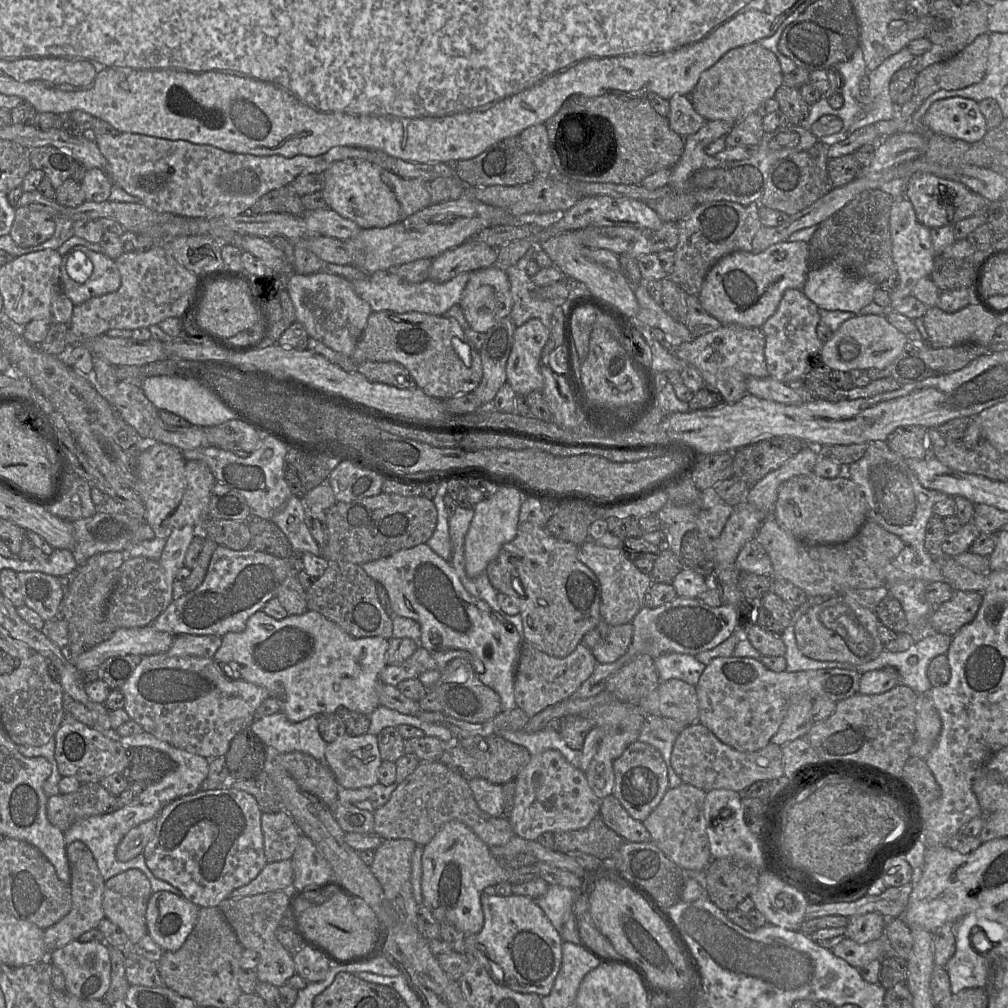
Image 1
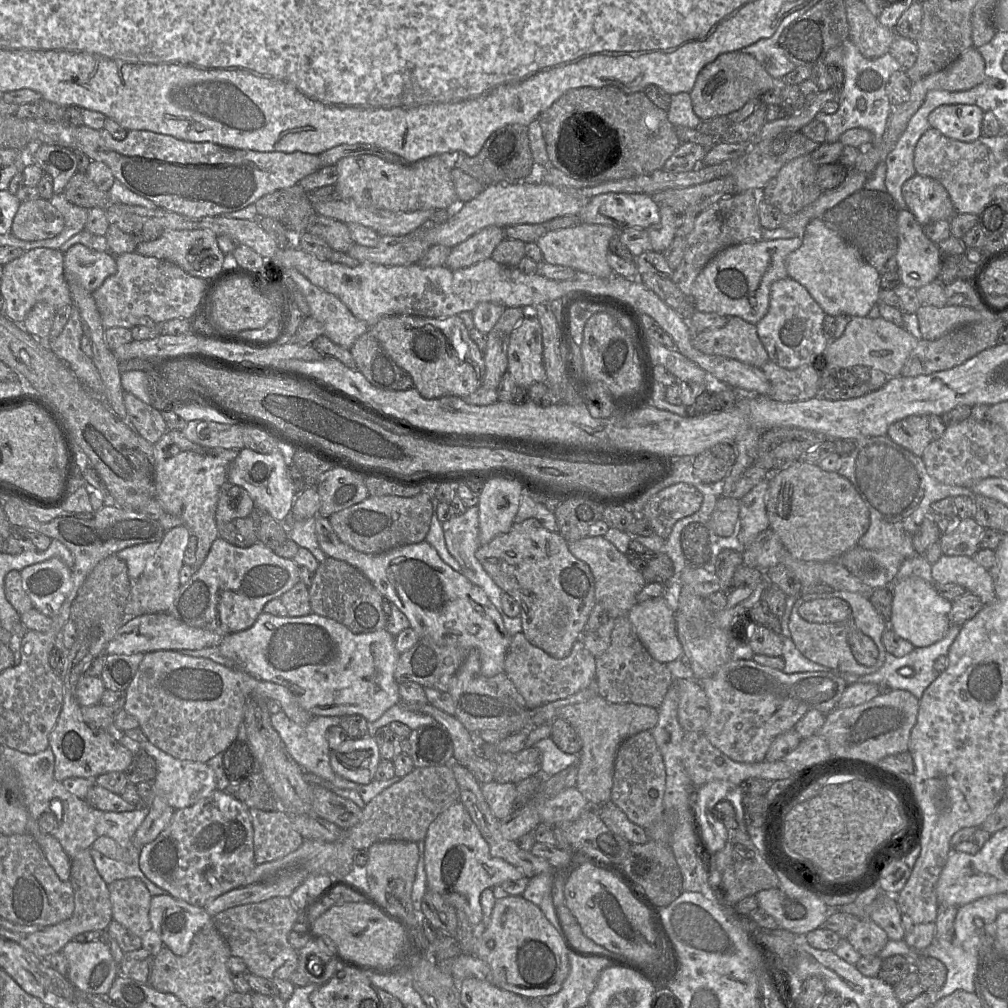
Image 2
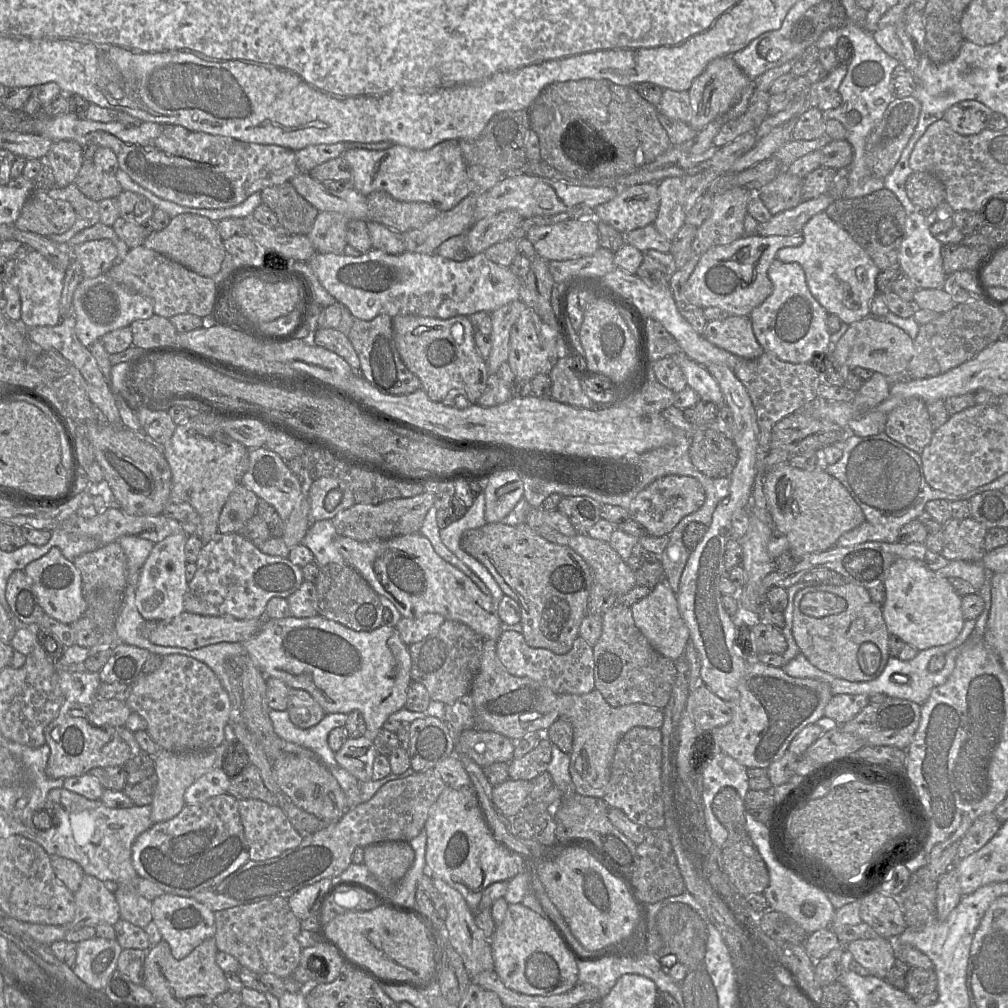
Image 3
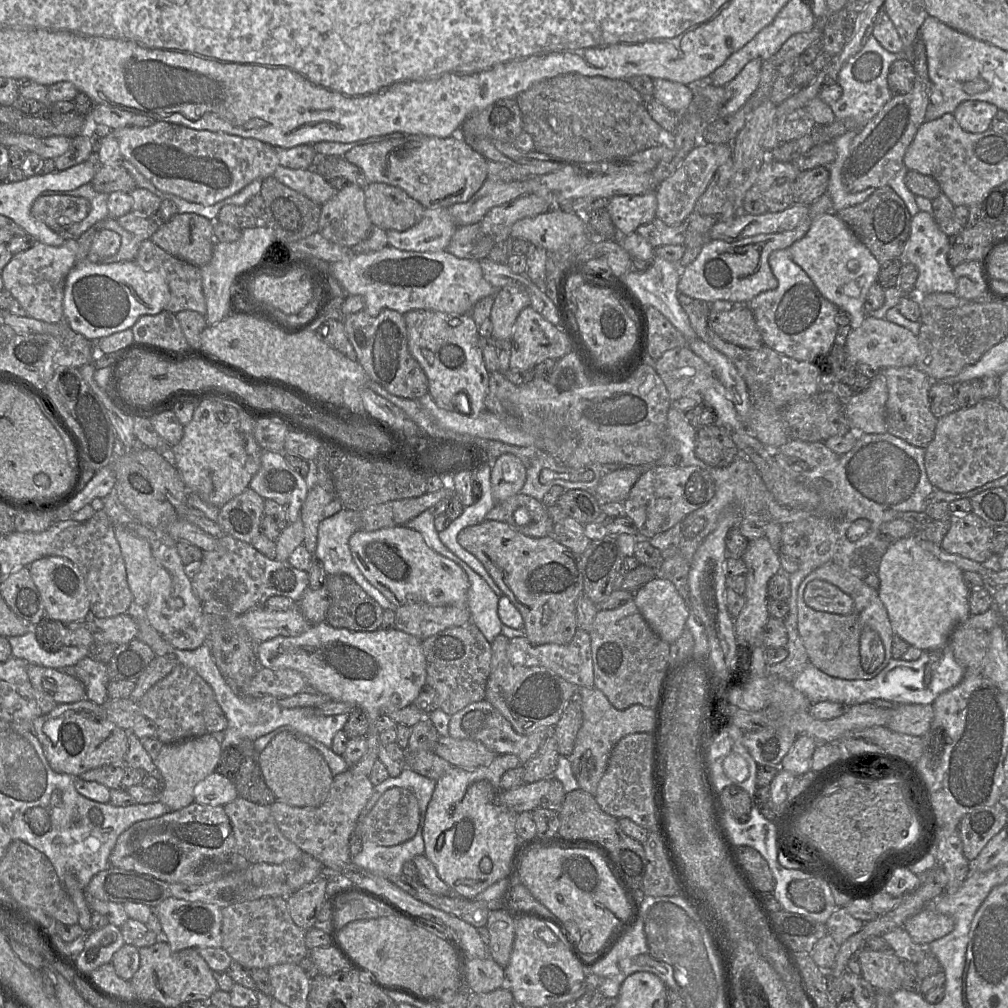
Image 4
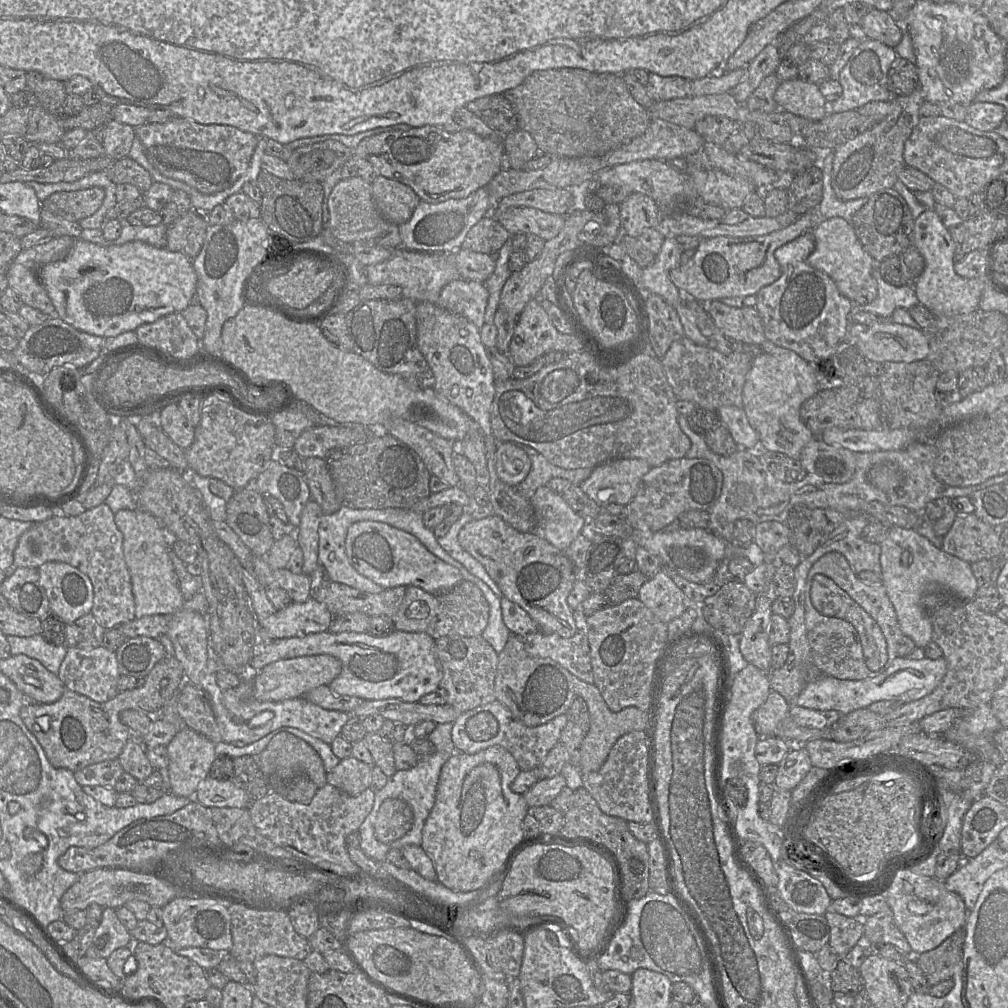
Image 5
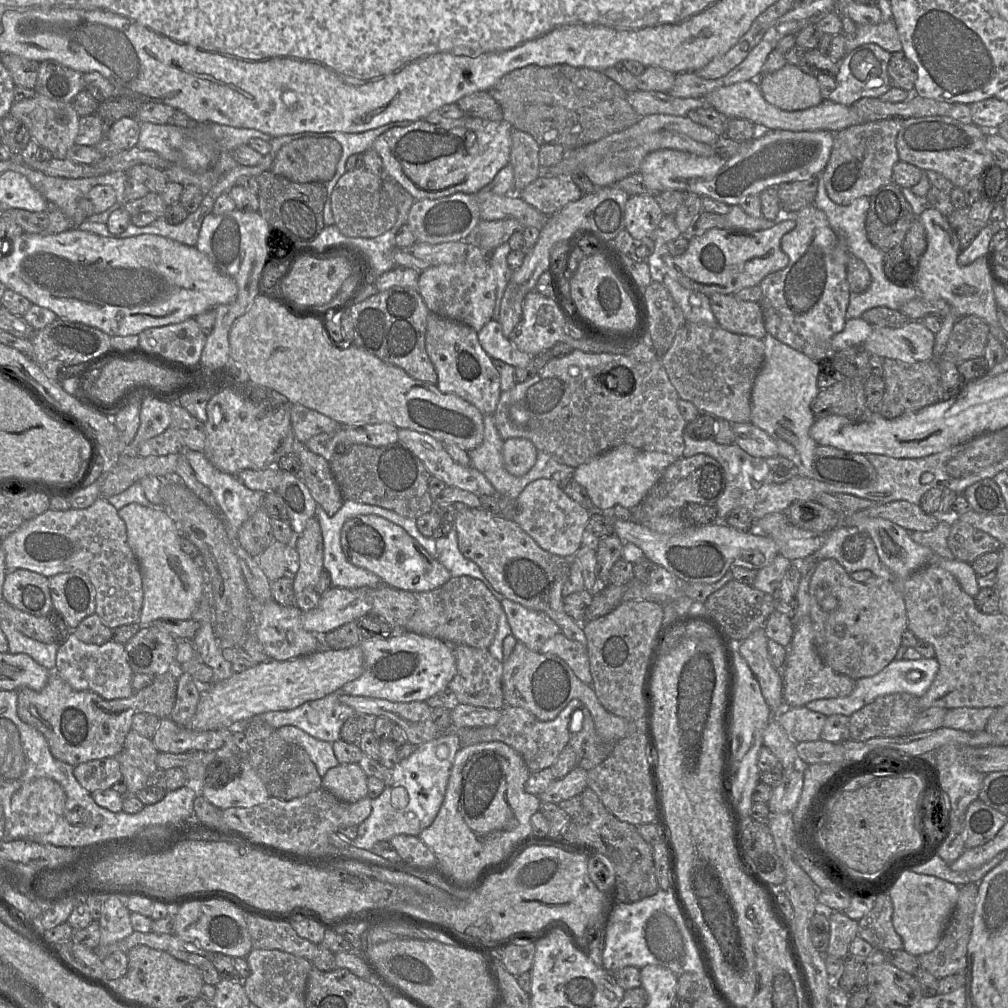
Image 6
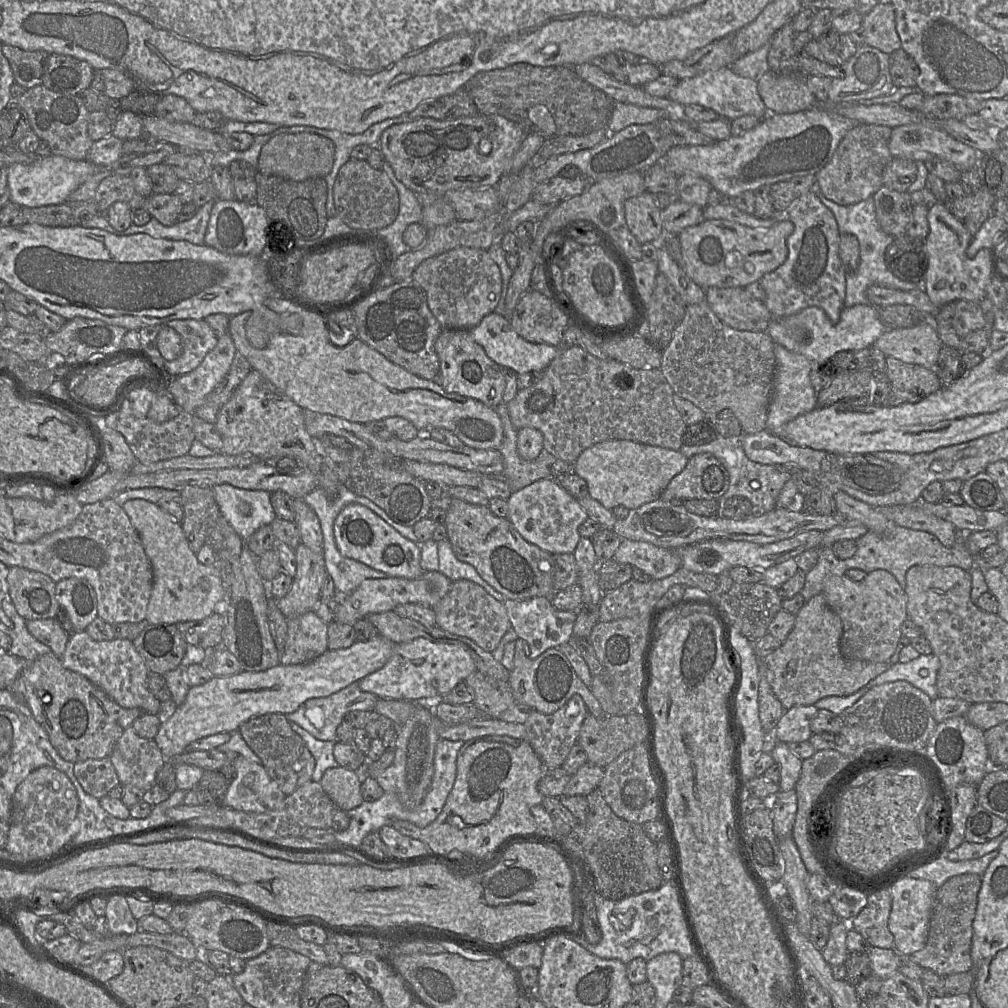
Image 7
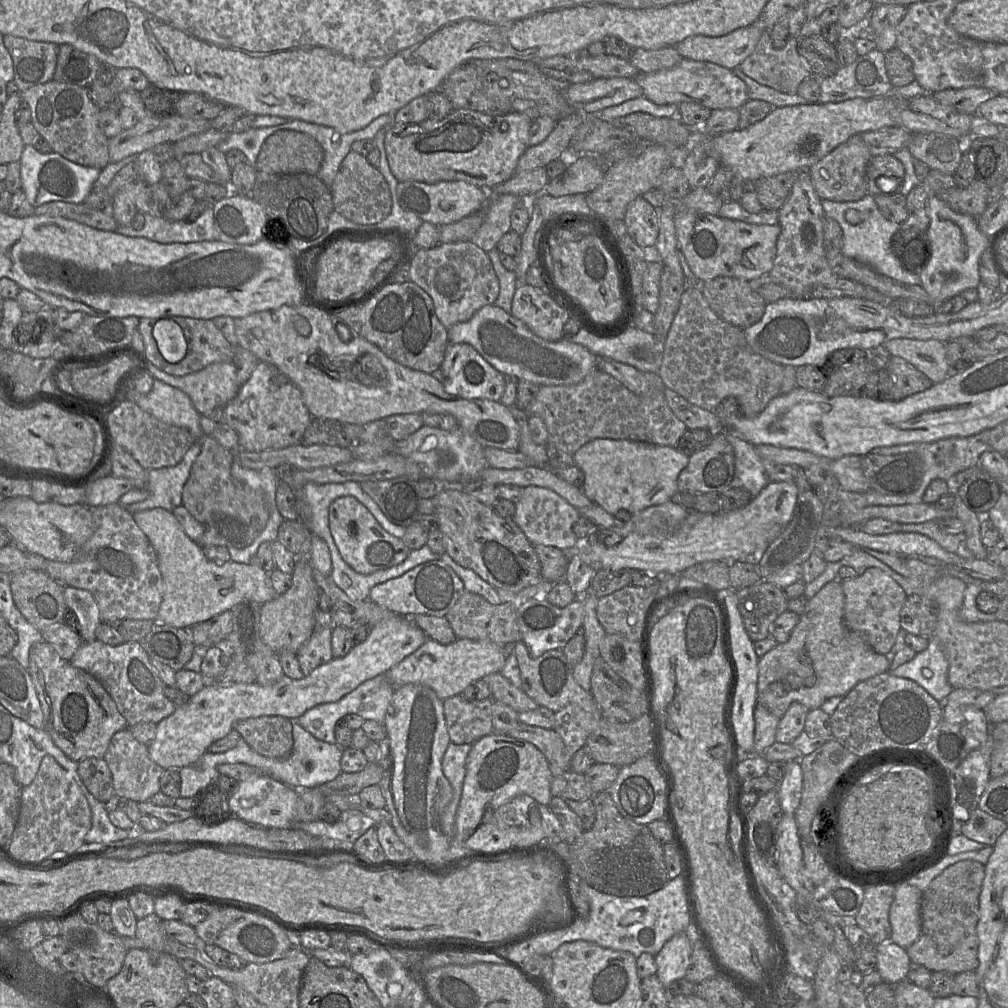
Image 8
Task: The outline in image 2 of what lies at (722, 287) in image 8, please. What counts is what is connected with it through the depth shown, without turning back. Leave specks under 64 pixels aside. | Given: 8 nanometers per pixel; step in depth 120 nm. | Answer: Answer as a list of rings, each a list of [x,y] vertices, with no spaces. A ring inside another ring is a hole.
[[[739,317],[728,318],[723,327],[694,333],[692,345],[704,354],[736,359],[757,368],[770,360],[756,325]]]

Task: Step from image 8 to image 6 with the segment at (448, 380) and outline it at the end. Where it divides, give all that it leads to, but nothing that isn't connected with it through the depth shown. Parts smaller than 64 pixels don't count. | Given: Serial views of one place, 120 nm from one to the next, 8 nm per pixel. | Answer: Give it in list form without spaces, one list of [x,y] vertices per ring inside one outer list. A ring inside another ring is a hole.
[[[430,312],[425,343],[438,376],[438,389],[442,393],[461,397],[474,405],[484,416],[494,414],[501,394],[500,375],[493,359],[480,345],[477,332],[465,324]]]

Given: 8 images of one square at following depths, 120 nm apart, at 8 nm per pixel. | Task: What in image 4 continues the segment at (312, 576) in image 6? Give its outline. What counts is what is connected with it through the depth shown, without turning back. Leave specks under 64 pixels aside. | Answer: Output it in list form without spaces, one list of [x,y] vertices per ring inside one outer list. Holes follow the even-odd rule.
[[[320,485],[311,486],[300,511],[304,526],[306,549],[315,554],[320,522],[342,510],[343,505],[336,492],[328,492]]]

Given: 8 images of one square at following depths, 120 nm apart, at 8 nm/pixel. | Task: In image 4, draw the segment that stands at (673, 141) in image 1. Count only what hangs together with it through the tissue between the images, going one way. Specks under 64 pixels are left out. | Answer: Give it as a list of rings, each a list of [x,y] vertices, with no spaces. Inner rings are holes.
[[[581,74],[558,75],[535,83],[529,89],[518,94],[515,99],[521,111],[523,131],[532,137],[535,151],[566,160],[570,163],[600,162],[626,157],[655,147],[664,141],[664,131],[647,111],[646,99],[626,79],[611,79],[604,76],[586,76]]]

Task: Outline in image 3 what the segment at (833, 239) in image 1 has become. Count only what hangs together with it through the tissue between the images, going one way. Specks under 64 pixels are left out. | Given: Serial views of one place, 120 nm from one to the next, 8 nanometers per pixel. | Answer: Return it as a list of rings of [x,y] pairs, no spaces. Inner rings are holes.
[[[884,187],[862,197],[841,198],[835,200],[826,213],[849,233],[881,271],[898,267],[898,254],[904,237],[907,212],[892,191]]]

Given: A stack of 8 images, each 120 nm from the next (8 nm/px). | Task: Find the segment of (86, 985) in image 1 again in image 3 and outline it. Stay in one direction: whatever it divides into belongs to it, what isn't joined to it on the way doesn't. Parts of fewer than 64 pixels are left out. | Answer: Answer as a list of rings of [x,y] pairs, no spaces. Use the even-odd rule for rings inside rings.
[[[93,937],[76,944],[76,961],[72,966],[74,974],[91,991],[102,993],[107,980],[117,969],[121,946],[117,940]]]

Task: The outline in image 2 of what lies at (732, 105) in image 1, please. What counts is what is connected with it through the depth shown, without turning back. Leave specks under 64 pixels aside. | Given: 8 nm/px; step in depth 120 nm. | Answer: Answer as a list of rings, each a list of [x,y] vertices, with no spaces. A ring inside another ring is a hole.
[[[742,50],[719,55],[700,71],[690,91],[695,114],[702,120],[730,114],[742,108],[748,101],[776,87],[781,79],[772,77],[751,54]]]

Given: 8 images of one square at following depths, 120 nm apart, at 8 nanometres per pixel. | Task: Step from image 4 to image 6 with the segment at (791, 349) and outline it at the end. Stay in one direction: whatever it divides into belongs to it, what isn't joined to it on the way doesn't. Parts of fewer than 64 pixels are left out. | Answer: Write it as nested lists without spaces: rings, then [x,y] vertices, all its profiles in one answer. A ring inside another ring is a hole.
[[[814,204],[806,206],[797,212],[795,221],[795,228],[786,233],[781,240],[781,249],[789,257],[789,263],[784,269],[767,275],[761,281],[762,296],[759,303],[768,334],[802,352],[815,362],[824,363],[830,359],[831,339],[844,329],[846,322],[850,299],[846,265],[838,263],[833,257],[838,235],[831,228],[823,211]]]

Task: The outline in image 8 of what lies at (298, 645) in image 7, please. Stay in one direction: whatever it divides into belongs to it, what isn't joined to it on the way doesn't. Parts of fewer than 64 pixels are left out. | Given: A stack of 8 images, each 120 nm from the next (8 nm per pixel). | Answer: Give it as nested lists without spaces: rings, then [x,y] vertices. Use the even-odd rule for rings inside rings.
[[[328,623],[319,624],[310,638],[298,650],[297,659],[304,675],[310,674],[315,668],[333,659],[332,628]]]

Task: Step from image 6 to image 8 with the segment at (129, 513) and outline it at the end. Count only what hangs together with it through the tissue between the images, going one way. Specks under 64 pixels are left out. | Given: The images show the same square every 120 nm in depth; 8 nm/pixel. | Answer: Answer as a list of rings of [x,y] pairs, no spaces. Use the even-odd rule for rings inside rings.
[[[163,508],[143,510],[134,513],[133,519],[153,546],[162,575],[163,597],[156,623],[188,628],[231,610],[245,600],[263,605],[277,596],[270,574],[256,561],[243,564],[232,560],[226,563],[209,560],[203,548],[185,533],[172,511]]]

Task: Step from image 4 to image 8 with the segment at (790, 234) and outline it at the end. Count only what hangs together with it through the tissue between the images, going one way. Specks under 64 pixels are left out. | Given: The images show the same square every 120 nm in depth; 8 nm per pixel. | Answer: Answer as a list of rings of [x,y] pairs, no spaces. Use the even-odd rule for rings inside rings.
[[[677,203],[675,229],[678,247],[698,281],[706,282],[717,277],[735,277],[750,282],[773,268],[776,245],[781,233],[779,224],[757,225],[732,220],[719,215],[702,213]]]

